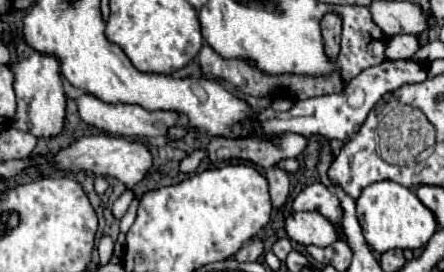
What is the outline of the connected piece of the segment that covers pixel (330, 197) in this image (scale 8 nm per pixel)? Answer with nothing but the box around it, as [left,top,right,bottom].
[293,182,347,240]

